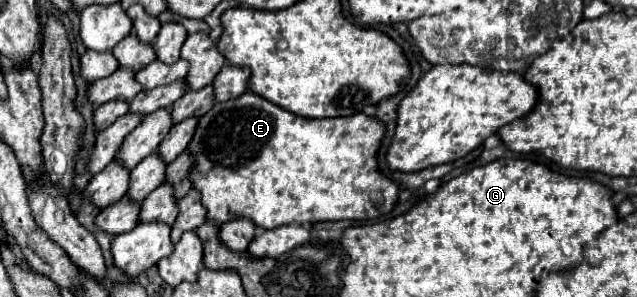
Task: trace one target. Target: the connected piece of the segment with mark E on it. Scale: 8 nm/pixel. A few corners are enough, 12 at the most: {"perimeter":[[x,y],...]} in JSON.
{"perimeter":[[247,91],[197,119],[215,223],[377,219],[397,183],[363,113]]}

